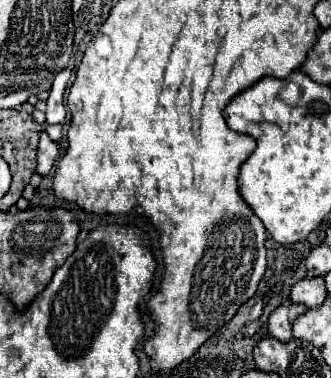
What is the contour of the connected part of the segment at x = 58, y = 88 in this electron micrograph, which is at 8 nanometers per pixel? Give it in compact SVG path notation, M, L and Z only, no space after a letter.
M65 68L63 72L59 72L55 76L55 82L53 82L49 98L47 98L47 112L45 112L47 124L65 122L67 110L65 110L65 104L63 104L63 94L65 94L65 88L67 88L67 82L69 82L69 74L71 74L71 70Z

